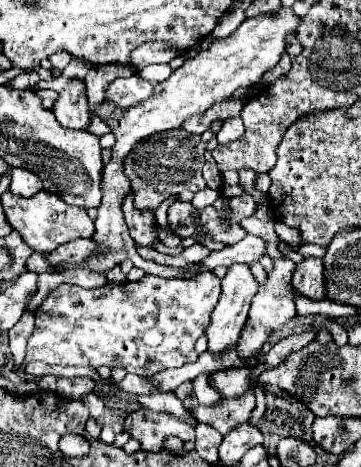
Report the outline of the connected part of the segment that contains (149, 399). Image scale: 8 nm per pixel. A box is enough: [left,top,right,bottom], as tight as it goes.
[138,391,198,427]

